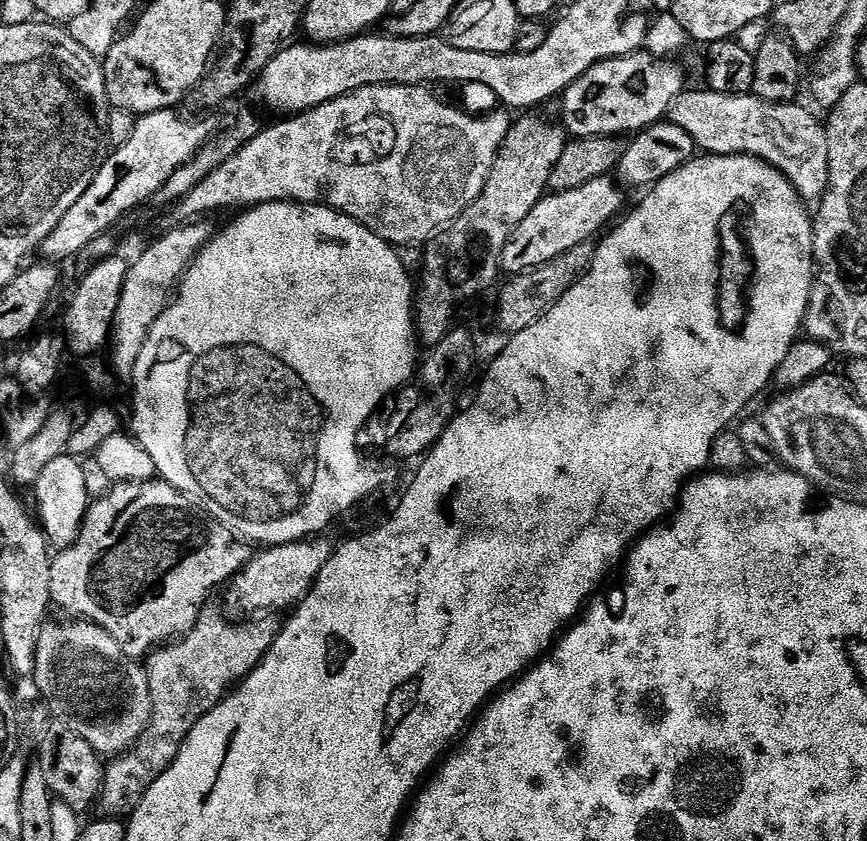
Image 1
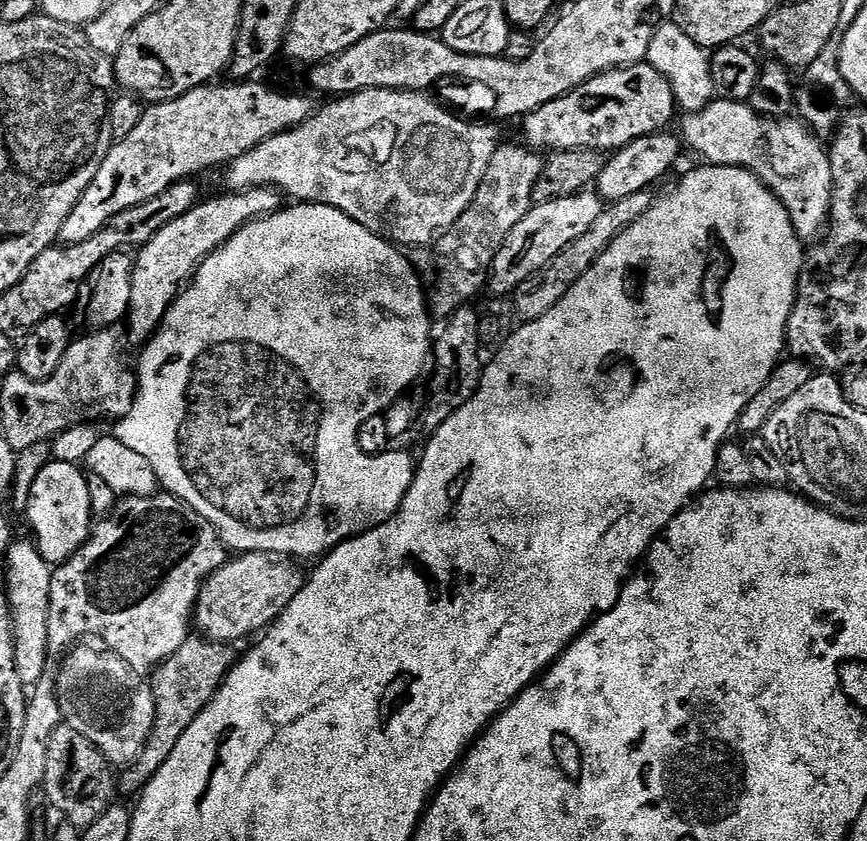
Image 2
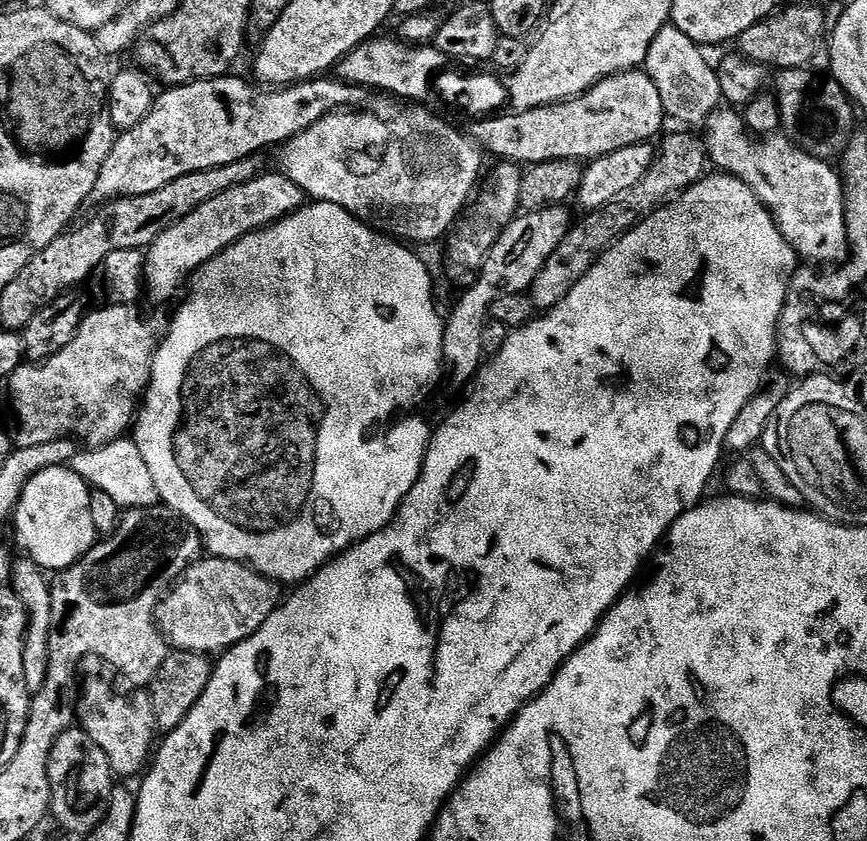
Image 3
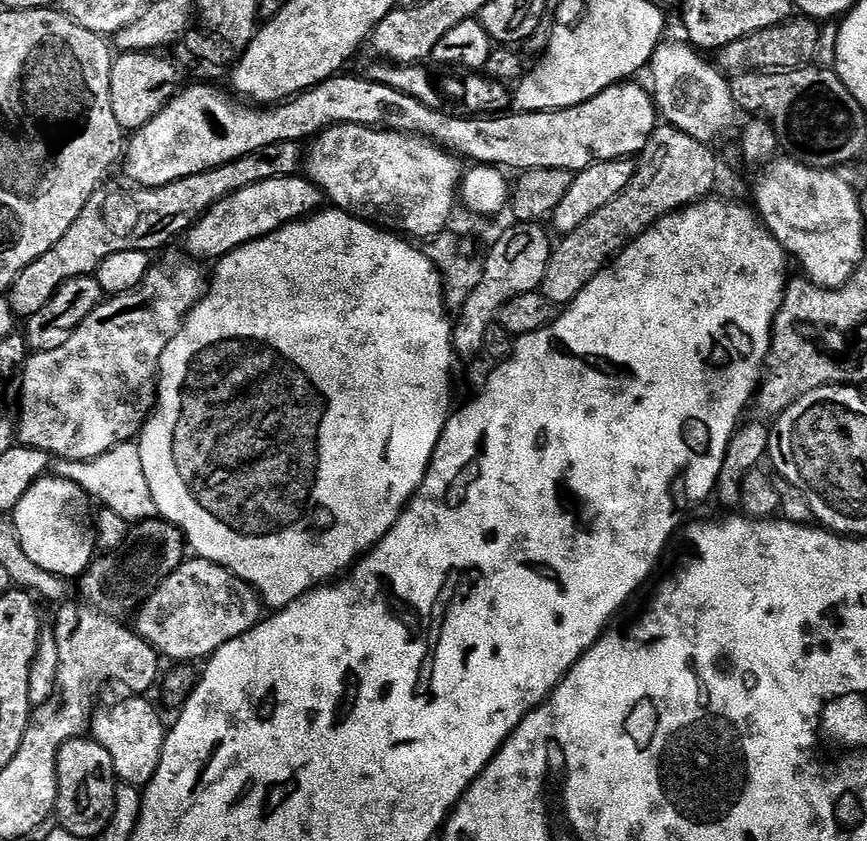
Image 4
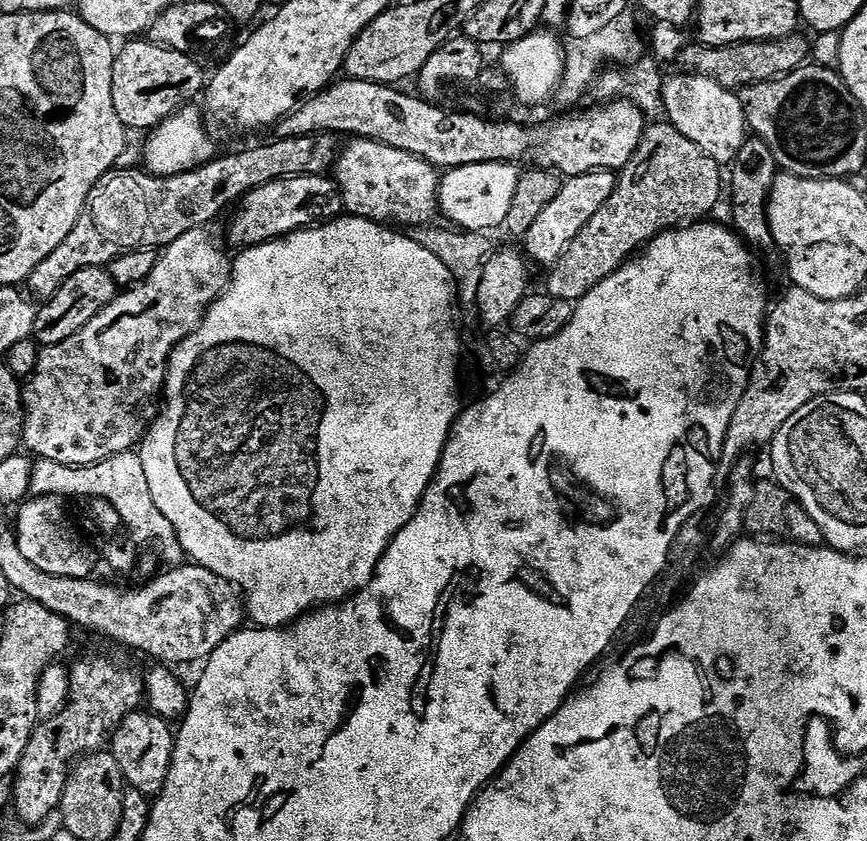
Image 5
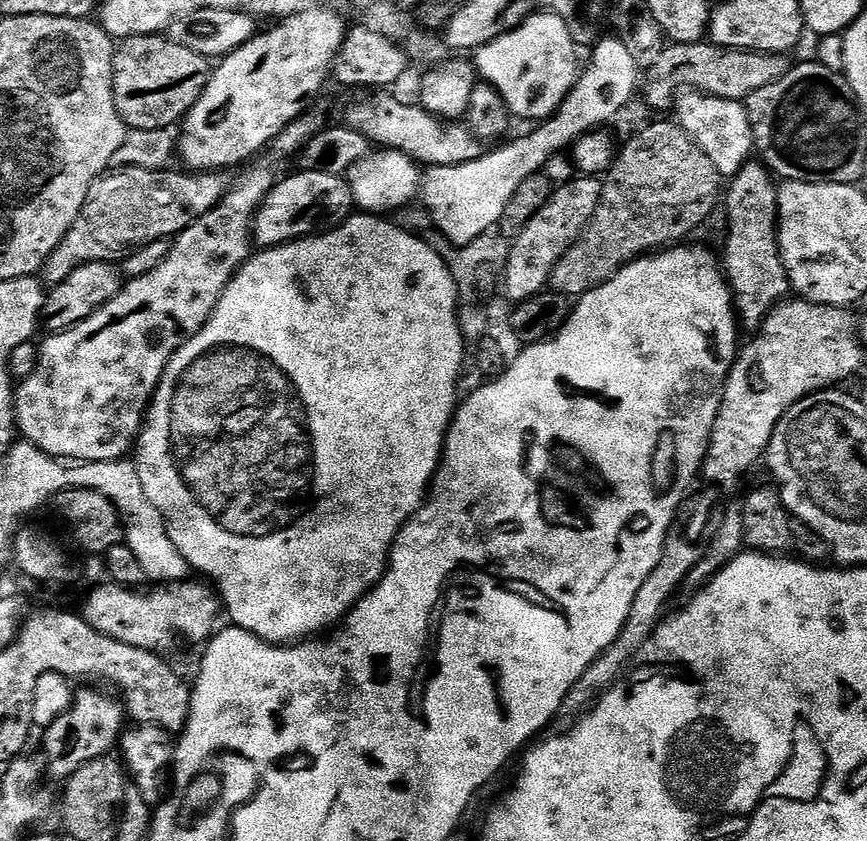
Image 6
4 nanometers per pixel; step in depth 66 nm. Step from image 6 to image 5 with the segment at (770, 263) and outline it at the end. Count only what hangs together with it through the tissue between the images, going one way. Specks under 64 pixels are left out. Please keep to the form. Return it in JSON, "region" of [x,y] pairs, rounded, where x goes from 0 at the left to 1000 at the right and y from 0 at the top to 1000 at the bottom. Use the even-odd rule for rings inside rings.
{"region":[[[871,159],[864,161],[863,168],[851,178],[848,190],[842,196],[844,203],[844,263],[848,272],[859,290],[872,295],[892,294],[890,275],[886,263],[886,238],[890,233],[890,222],[897,208],[893,178]]]}

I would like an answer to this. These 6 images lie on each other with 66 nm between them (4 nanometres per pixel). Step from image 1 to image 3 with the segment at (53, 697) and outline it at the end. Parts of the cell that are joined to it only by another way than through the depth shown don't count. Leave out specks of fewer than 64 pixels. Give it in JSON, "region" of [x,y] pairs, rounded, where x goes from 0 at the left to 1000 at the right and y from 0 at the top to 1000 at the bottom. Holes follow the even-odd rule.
{"region":[[[115,813],[99,819],[97,829],[90,832],[91,864],[118,889],[122,901],[127,901],[127,911],[135,924],[160,924],[178,894],[175,879],[182,872],[182,847],[174,826],[166,820],[160,823],[164,824],[159,828],[133,828],[122,815]]]}

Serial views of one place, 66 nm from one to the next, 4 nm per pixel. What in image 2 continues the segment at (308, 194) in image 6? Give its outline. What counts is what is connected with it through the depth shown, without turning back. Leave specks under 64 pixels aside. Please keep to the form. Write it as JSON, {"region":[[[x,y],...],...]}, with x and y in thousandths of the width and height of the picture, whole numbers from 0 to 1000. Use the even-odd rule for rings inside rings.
{"region":[[[291,224],[286,228],[263,228],[246,238],[232,237],[223,247],[215,250],[210,259],[191,264],[173,288],[160,291],[152,310],[150,331],[150,361],[145,386],[152,404],[170,407],[185,388],[186,380],[210,344],[220,334],[234,309],[258,287],[264,285],[287,262],[322,252],[325,233],[316,224]]]}

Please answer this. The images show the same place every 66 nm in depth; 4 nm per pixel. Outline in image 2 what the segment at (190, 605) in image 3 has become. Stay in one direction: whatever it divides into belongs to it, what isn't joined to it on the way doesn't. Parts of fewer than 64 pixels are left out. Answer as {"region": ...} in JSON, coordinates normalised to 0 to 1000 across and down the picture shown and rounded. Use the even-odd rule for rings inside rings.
{"region":[[[284,656],[264,665],[233,697],[231,710],[226,713],[224,740],[228,742],[236,757],[253,765],[271,765],[293,751],[299,753],[315,741],[339,716],[339,706],[349,697],[353,685],[346,681],[347,672],[340,665],[311,656]]]}

